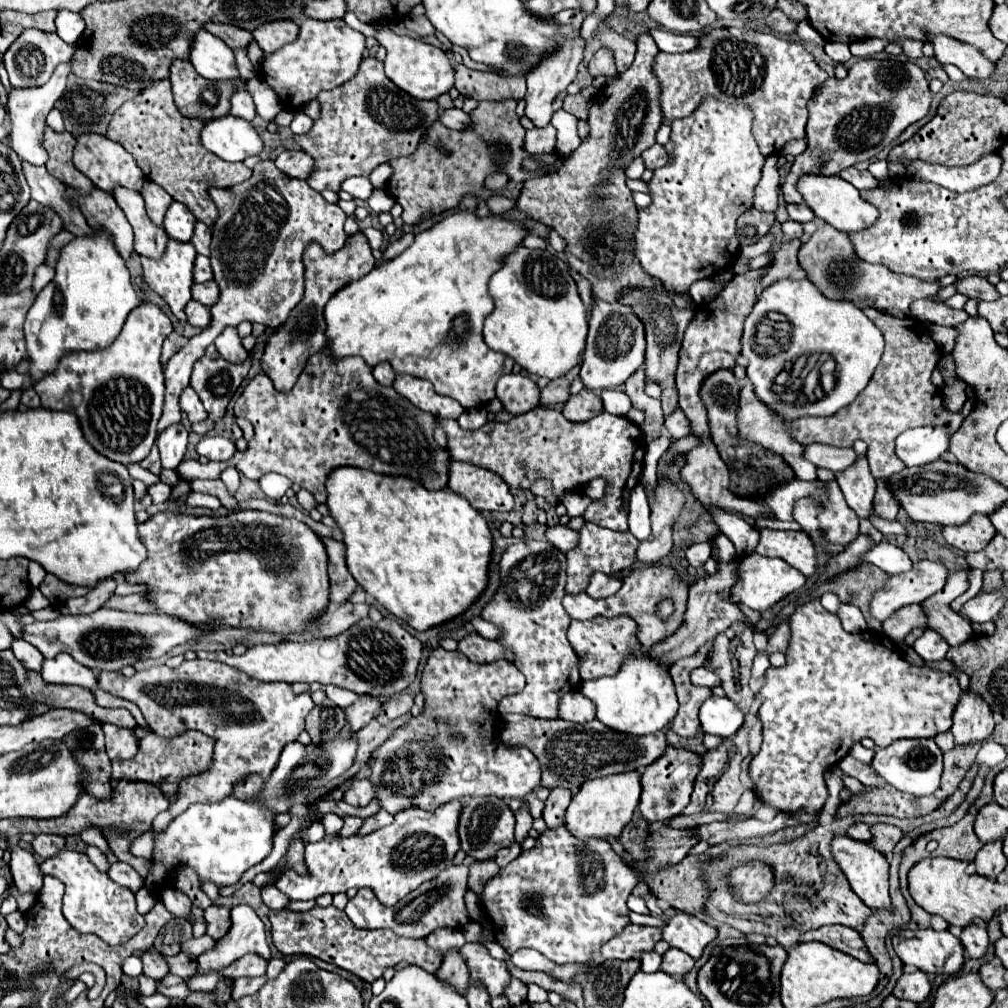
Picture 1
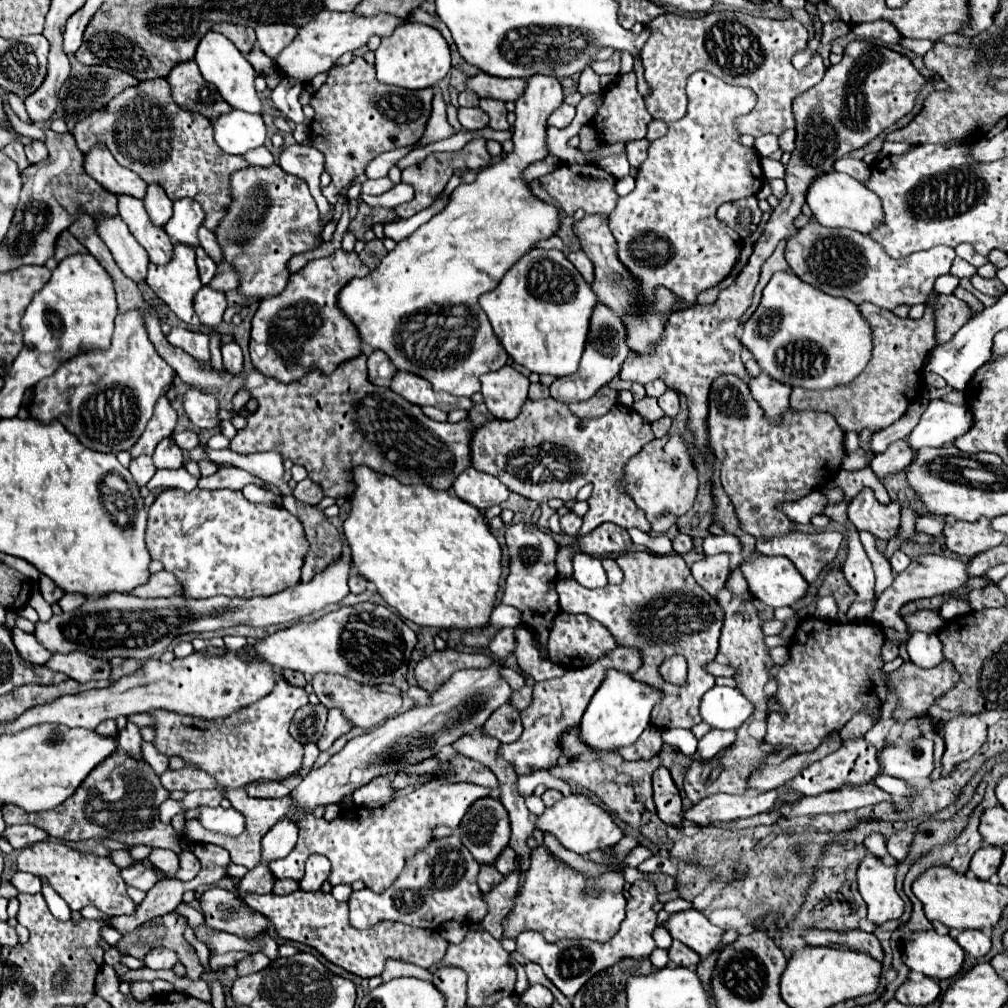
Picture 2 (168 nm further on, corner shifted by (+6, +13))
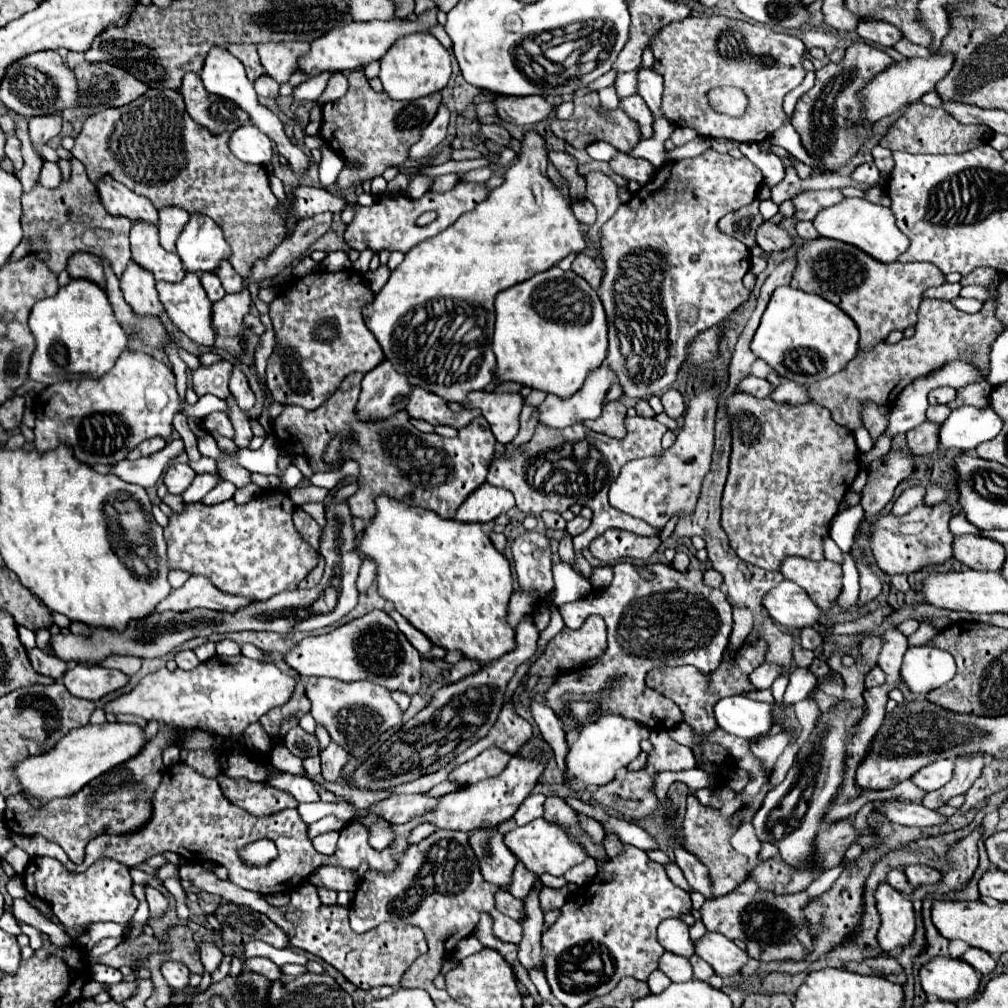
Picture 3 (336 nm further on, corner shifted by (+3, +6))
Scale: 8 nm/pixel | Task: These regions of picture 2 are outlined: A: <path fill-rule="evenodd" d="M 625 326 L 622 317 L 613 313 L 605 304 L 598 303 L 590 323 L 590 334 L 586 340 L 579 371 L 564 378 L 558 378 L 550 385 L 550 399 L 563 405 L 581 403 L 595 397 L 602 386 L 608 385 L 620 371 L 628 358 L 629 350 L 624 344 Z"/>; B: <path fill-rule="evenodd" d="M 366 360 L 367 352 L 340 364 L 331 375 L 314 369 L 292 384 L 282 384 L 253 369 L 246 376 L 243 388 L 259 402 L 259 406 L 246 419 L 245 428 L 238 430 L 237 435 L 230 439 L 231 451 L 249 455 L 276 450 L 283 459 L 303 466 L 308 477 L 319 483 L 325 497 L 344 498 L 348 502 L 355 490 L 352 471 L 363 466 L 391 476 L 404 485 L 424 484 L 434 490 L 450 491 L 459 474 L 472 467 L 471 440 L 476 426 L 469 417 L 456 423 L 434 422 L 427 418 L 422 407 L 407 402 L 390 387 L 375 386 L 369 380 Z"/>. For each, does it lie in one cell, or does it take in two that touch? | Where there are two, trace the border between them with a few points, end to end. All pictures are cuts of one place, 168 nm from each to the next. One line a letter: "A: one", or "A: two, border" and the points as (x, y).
A: one
B: one

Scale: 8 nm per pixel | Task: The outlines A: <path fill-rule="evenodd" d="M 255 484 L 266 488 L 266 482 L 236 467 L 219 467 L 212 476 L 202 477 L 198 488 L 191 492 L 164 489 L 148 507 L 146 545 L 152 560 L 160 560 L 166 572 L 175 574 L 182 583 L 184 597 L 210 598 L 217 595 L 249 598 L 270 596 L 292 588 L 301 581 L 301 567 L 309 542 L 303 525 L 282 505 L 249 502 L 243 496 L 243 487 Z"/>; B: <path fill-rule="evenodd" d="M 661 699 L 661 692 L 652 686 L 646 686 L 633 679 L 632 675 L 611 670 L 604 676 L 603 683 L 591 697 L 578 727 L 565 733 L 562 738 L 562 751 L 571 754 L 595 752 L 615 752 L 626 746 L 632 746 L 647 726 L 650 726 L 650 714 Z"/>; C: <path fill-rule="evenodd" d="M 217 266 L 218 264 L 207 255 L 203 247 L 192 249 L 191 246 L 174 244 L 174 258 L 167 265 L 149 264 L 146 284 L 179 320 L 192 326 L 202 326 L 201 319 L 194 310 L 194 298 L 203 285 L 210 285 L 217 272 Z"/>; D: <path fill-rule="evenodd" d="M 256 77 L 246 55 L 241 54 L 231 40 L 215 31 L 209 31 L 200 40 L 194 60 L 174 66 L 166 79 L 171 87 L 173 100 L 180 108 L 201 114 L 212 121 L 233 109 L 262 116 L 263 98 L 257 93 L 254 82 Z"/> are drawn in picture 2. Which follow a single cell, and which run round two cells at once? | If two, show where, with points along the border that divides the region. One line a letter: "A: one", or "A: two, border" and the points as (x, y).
A: two, border (198, 488), (227, 488), (241, 491)
B: two, border (578, 727), (578, 737), (589, 749)
C: two, border (196, 249), (195, 263), (199, 279), (203, 284)
D: two, border (193, 61), (196, 63), (200, 75), (234, 108)

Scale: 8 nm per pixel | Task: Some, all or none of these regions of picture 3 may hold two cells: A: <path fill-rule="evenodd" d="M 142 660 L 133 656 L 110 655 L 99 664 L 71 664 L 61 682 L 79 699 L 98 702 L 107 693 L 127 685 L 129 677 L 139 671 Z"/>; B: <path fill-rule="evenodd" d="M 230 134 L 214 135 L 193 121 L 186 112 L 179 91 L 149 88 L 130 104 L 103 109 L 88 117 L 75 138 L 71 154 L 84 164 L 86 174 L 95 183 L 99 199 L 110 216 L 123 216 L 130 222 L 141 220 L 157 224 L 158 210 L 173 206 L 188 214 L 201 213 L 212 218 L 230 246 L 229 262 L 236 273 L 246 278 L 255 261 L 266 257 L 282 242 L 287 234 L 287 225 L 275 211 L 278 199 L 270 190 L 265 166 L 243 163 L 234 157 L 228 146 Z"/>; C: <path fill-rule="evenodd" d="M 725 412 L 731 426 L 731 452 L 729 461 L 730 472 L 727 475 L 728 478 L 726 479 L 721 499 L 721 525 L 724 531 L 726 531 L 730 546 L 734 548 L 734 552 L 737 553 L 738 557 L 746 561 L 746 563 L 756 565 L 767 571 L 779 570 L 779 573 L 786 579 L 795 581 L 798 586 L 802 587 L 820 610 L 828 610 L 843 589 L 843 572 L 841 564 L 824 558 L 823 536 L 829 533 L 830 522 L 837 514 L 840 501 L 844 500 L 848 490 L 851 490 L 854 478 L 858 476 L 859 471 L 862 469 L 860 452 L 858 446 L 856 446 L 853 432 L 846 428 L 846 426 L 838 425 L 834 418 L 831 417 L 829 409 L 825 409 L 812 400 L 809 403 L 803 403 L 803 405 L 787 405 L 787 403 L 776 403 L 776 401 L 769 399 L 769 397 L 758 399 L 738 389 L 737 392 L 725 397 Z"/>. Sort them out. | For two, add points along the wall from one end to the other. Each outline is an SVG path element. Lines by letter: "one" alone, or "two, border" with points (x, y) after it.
A: two, border (99, 663), (107, 668), (116, 668), (128, 677)
B: two, border (95, 184), (104, 173), (109, 173), (137, 194), (145, 196), (157, 210)
C: two, border (824, 558), (815, 560), (805, 556), (788, 555), (778, 565), (779, 569)

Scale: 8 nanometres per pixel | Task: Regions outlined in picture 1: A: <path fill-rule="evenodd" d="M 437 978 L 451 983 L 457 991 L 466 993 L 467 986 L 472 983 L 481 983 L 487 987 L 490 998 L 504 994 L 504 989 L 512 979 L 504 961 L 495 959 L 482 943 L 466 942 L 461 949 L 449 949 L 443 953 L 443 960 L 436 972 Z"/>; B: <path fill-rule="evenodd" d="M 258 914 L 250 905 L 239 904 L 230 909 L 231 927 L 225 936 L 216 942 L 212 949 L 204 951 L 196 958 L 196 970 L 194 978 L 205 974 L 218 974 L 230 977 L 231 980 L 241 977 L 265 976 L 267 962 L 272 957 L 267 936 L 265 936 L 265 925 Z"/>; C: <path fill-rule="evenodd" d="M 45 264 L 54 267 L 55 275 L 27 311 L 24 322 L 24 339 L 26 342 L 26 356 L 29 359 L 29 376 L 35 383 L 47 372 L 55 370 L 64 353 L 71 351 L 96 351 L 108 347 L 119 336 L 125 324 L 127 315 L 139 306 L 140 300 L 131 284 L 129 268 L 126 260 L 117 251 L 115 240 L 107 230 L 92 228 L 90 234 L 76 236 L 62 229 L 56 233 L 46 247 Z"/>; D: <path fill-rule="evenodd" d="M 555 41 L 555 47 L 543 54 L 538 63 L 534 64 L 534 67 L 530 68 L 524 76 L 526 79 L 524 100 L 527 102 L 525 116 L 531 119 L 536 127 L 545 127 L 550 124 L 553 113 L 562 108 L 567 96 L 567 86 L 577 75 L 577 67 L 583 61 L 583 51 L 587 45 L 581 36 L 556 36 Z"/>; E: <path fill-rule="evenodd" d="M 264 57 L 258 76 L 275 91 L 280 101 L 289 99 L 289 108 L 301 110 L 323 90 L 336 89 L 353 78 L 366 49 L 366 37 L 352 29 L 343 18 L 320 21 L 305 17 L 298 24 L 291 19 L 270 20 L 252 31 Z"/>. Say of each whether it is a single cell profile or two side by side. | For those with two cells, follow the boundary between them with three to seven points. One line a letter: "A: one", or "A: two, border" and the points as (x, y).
A: two, border (459, 949), (458, 951), (465, 959), (468, 967), (470, 981)
B: two, border (267, 960), (260, 954), (246, 952), (233, 961), (222, 973)
C: two, border (76, 236), (60, 250), (54, 266)
D: one
E: two, border (299, 24), (298, 31), (293, 40), (264, 54)

